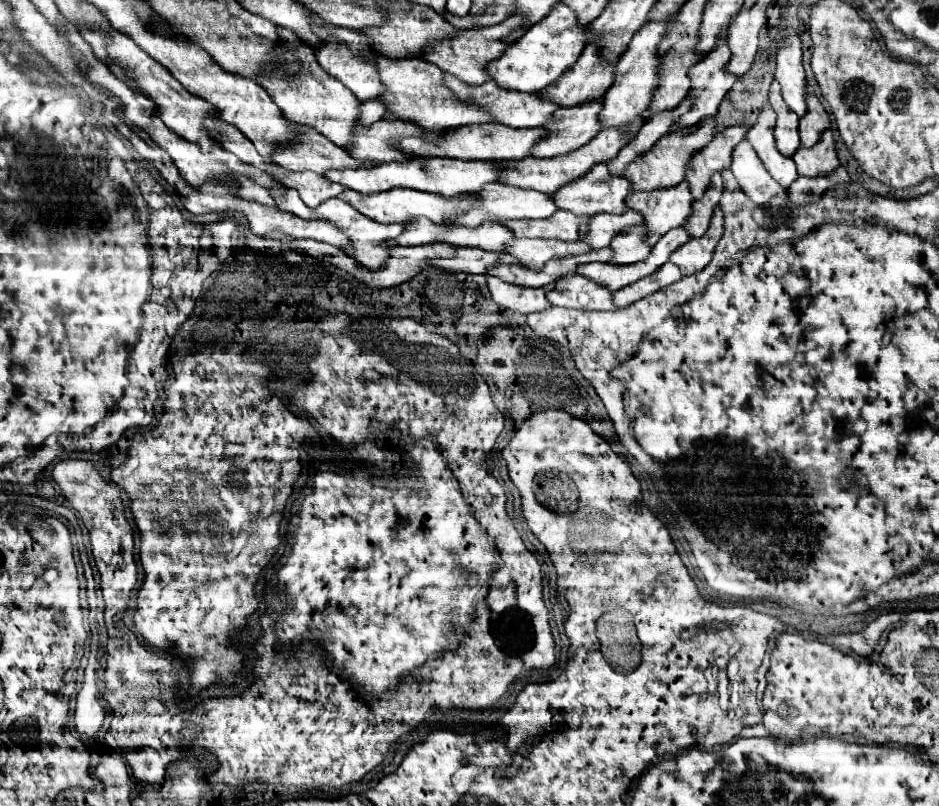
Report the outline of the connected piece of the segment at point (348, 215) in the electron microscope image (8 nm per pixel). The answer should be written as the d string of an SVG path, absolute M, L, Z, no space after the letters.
M284 190L284 192L272 192L272 198L278 202L278 206L284 210L284 212L292 212L296 216L300 216L302 220L330 220L332 224L336 224L342 232L346 232L346 236L352 240L352 248L346 248L346 254L352 256L354 260L358 260L362 266L366 266L368 270L378 270L386 260L388 260L388 248L386 248L386 242L394 240L398 234L404 232L404 226L402 224L380 224L364 214L360 214L356 208L352 208L348 202L340 200L340 198L328 198L324 204L320 204L318 208L308 208L296 190Z

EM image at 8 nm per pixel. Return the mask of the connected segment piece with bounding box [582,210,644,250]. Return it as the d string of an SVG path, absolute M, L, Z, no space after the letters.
M628 210L626 214L596 214L592 216L590 224L586 228L582 228L582 240L590 246L590 248L606 248L610 246L610 242L614 240L614 236L618 232L622 232L628 226L636 226L642 224L644 216L636 210Z

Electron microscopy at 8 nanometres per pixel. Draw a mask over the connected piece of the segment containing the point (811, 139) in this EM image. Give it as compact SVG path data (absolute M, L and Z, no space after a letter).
M808 92L808 112L800 118L802 146L814 146L826 128L830 128L830 116L826 114L818 96Z

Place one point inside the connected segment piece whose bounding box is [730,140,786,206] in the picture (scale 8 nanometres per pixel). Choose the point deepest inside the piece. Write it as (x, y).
(758, 185)

